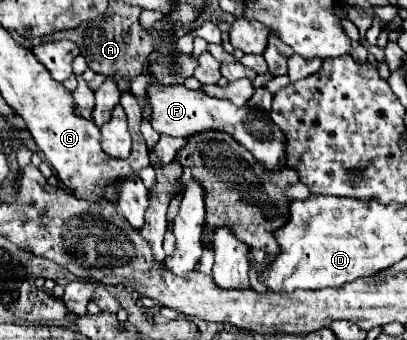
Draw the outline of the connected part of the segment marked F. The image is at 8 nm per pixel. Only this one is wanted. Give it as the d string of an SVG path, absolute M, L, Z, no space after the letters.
M141 74L129 82L129 92L139 102L149 102L151 106L151 126L159 134L167 136L189 136L203 130L223 130L229 132L239 144L243 144L265 168L287 166L285 148L283 148L283 132L273 124L269 116L259 116L255 108L243 106L237 108L227 100L217 100L205 96L201 90L189 90L185 86L165 86L155 84L155 76Z

